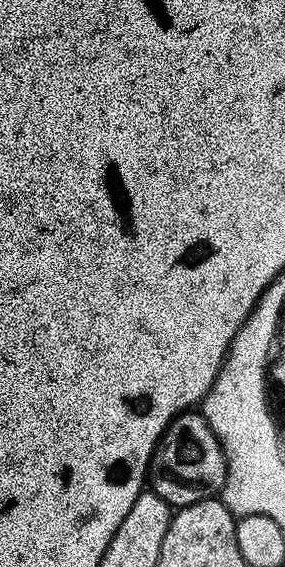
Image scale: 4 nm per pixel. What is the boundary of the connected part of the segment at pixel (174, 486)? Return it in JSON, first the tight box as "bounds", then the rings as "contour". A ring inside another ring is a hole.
{"bounds":[147,412,227,508],"contour":[[[184,412],[167,425],[147,469],[150,493],[178,508],[216,497],[227,479],[227,458],[202,413]]]}

